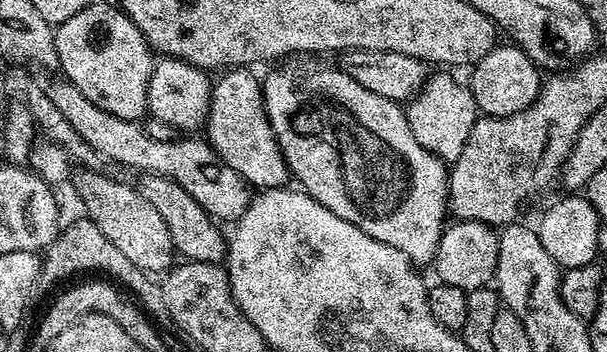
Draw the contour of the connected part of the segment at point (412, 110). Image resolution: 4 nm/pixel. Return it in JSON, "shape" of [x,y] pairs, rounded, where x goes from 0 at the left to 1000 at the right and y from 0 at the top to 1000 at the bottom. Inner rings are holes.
{"shape":[[[720,202],[705,222],[687,273],[666,301],[667,335],[684,395],[703,418],[725,457],[745,463],[763,440],[763,418],[783,361],[789,313],[779,261],[745,219],[745,205]]]}

